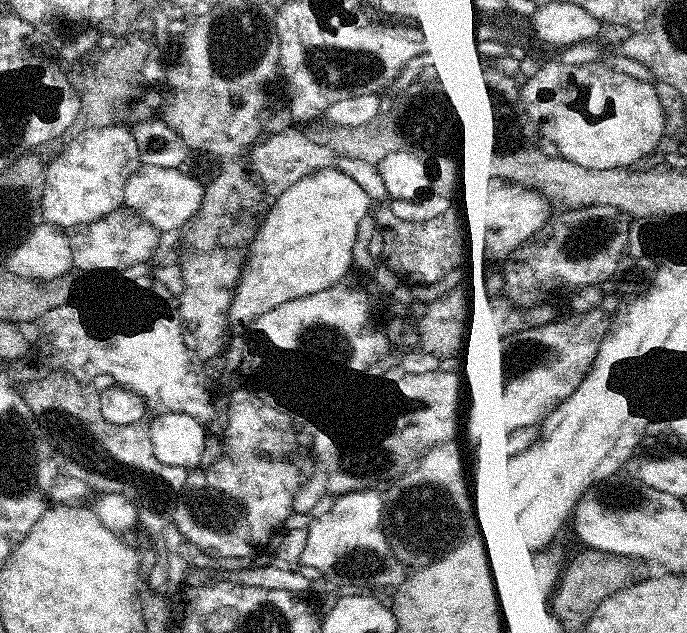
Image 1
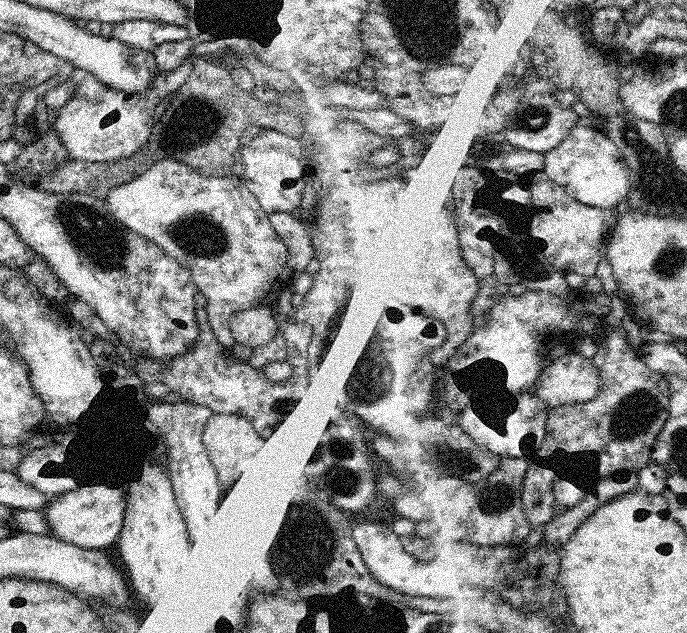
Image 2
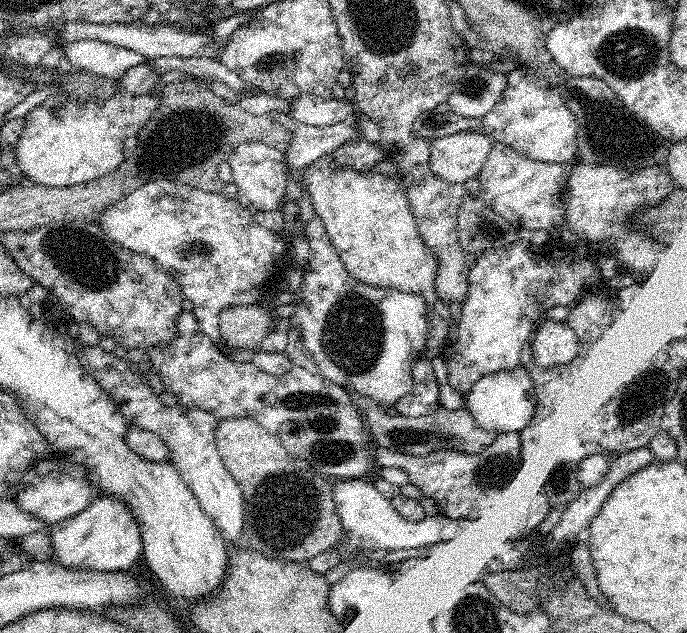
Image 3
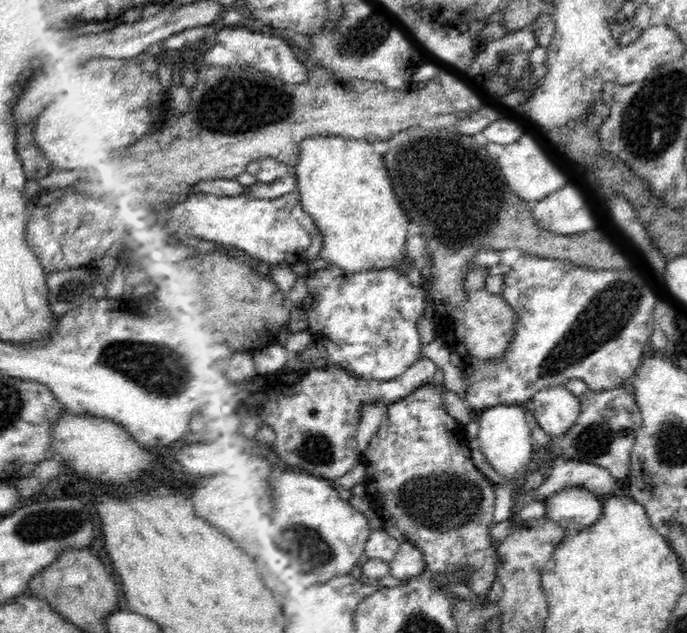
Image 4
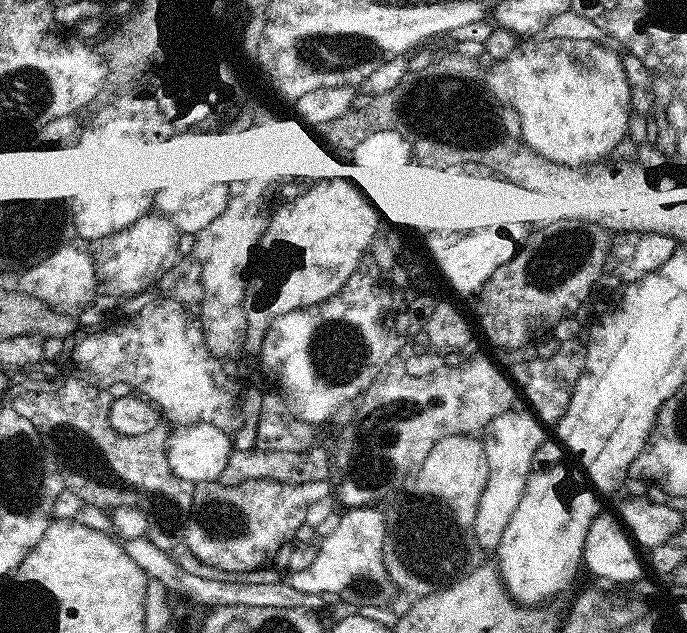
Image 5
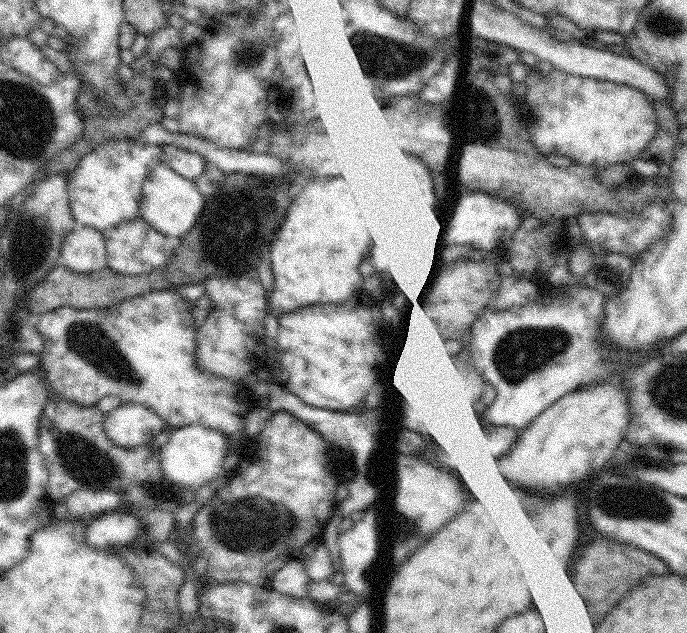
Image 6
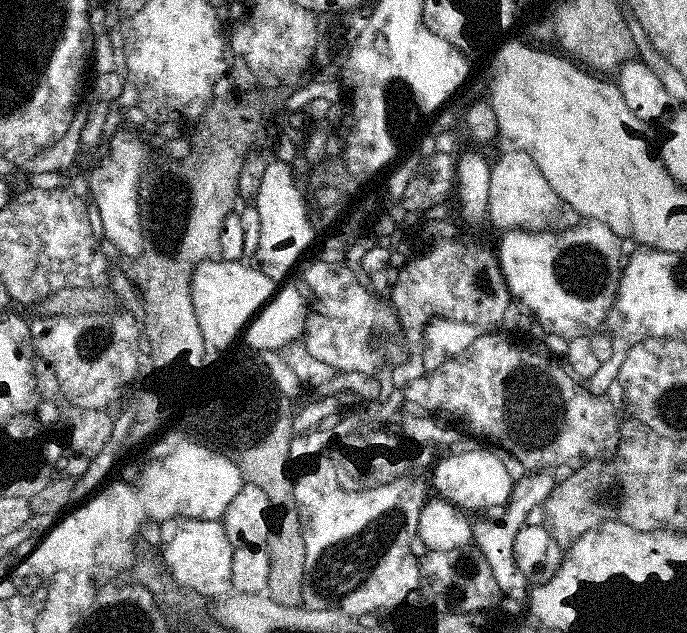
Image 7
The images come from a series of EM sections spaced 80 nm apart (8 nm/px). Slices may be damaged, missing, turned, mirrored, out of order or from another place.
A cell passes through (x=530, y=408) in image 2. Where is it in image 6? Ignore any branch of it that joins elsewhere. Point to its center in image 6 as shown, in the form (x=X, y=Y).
(x=192, y=457)

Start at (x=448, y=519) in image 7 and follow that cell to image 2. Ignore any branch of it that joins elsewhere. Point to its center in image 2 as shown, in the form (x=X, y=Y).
(x=572, y=381)

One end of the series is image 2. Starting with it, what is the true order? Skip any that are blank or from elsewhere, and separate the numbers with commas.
2, 3, 5, 1, 6, 4, 7

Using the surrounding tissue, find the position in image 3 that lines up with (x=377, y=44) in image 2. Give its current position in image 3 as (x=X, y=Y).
(x=349, y=51)

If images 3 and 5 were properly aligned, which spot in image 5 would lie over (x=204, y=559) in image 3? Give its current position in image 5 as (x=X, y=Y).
(x=516, y=581)

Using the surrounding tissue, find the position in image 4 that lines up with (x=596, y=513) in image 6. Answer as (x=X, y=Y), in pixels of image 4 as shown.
(x=94, y=529)

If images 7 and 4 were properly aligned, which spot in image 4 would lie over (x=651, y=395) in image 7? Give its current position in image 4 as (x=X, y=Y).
(x=413, y=621)

